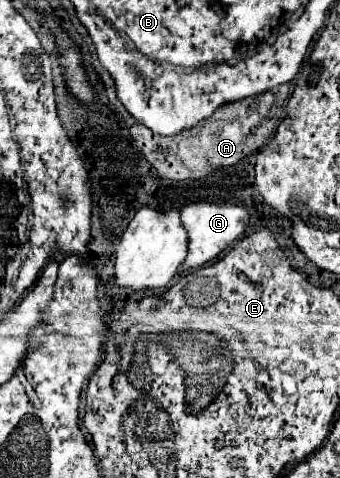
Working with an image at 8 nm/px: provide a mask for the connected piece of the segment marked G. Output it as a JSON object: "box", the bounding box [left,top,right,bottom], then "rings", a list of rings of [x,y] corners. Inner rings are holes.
{"box":[179,203,249,271],"rings":[[[189,203],[181,209],[181,221],[189,233],[189,253],[179,271],[189,271],[205,265],[239,239],[249,225],[249,211],[243,203]]]}

